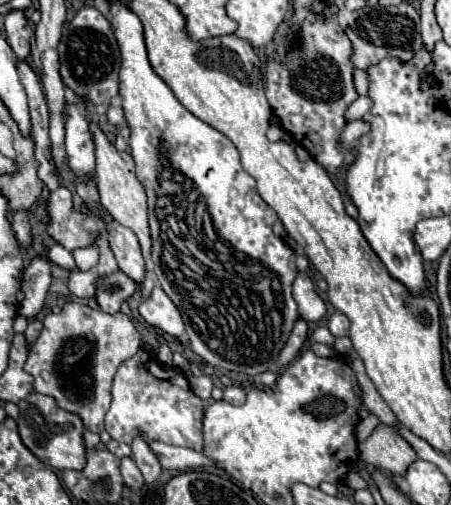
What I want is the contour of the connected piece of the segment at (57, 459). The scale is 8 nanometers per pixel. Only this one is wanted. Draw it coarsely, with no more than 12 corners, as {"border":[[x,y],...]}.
{"border":[[51,396],[19,402],[21,442],[47,466],[83,470],[85,426]]}

